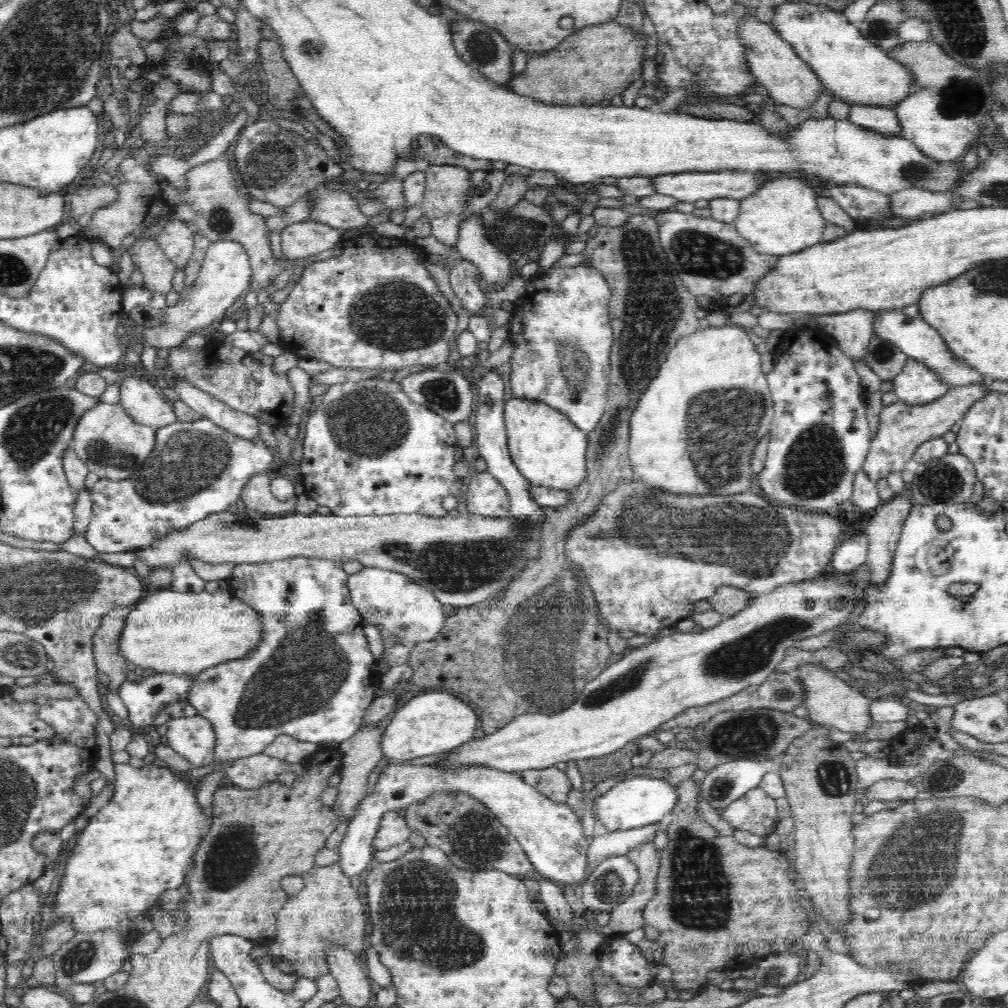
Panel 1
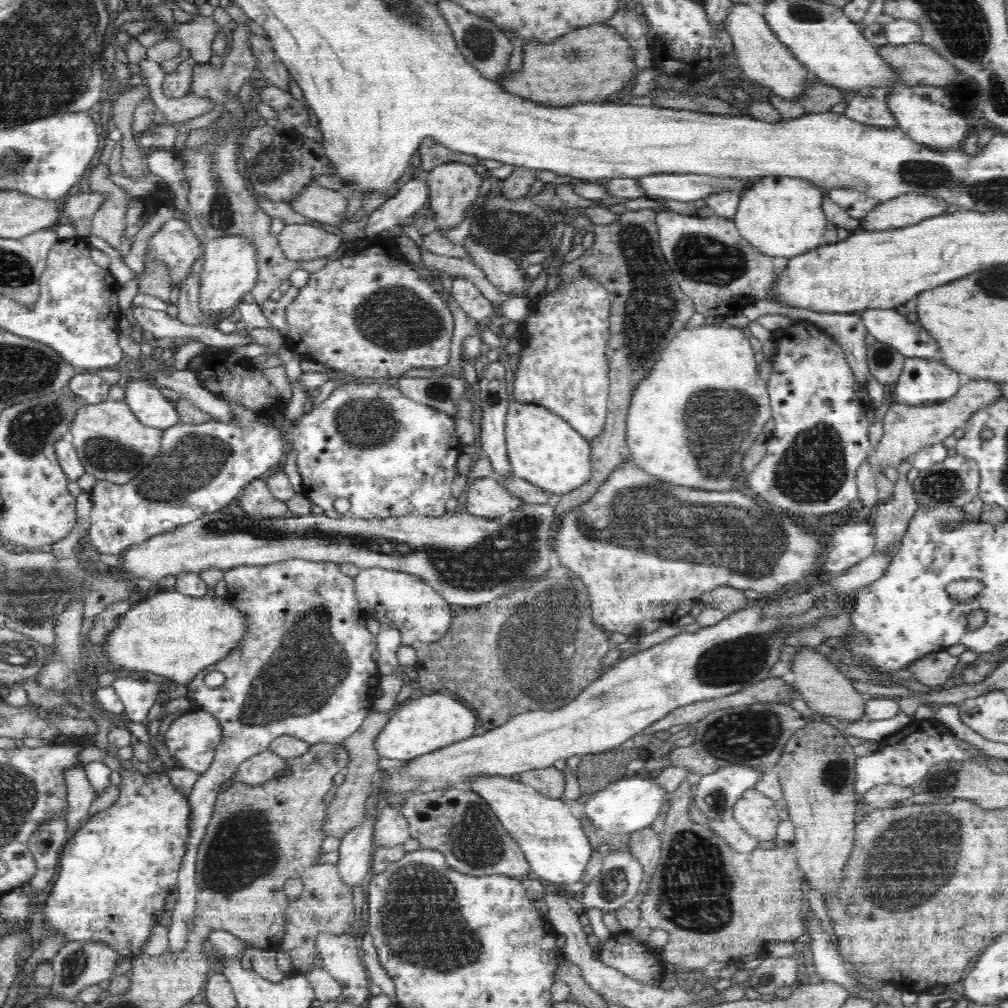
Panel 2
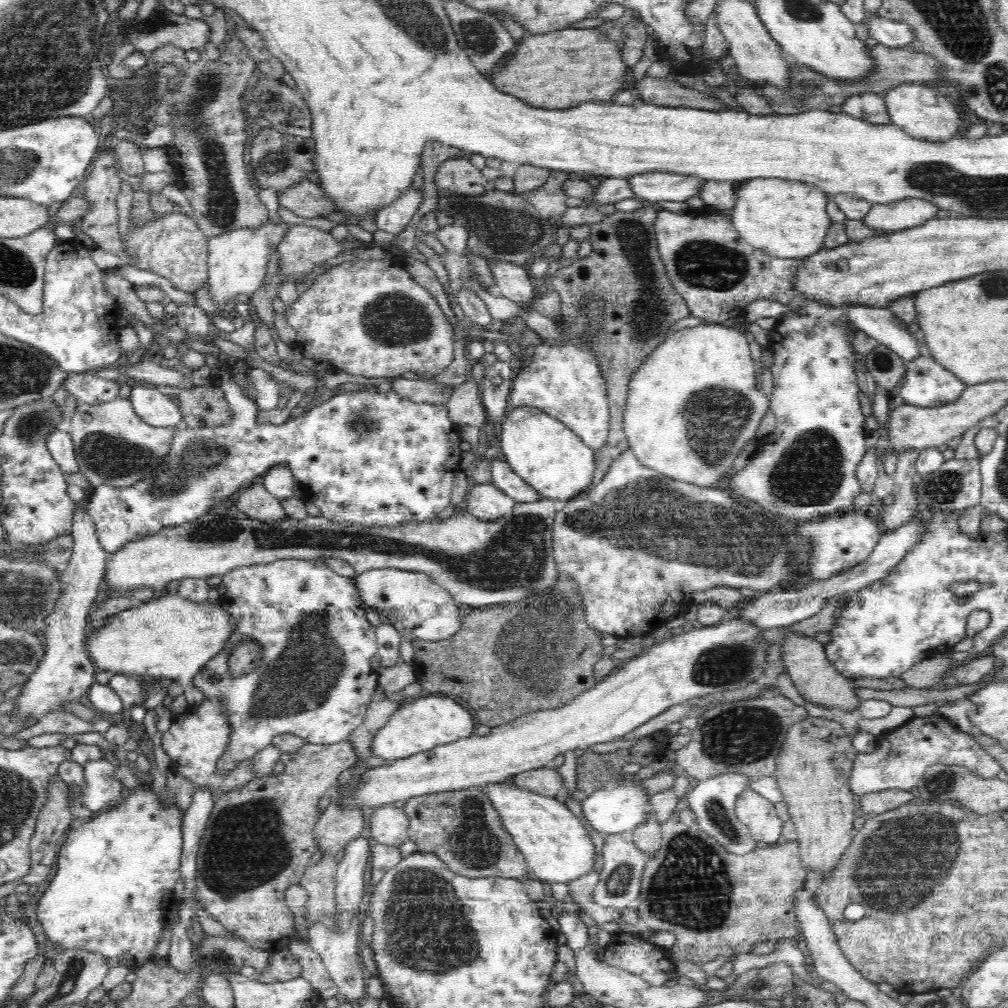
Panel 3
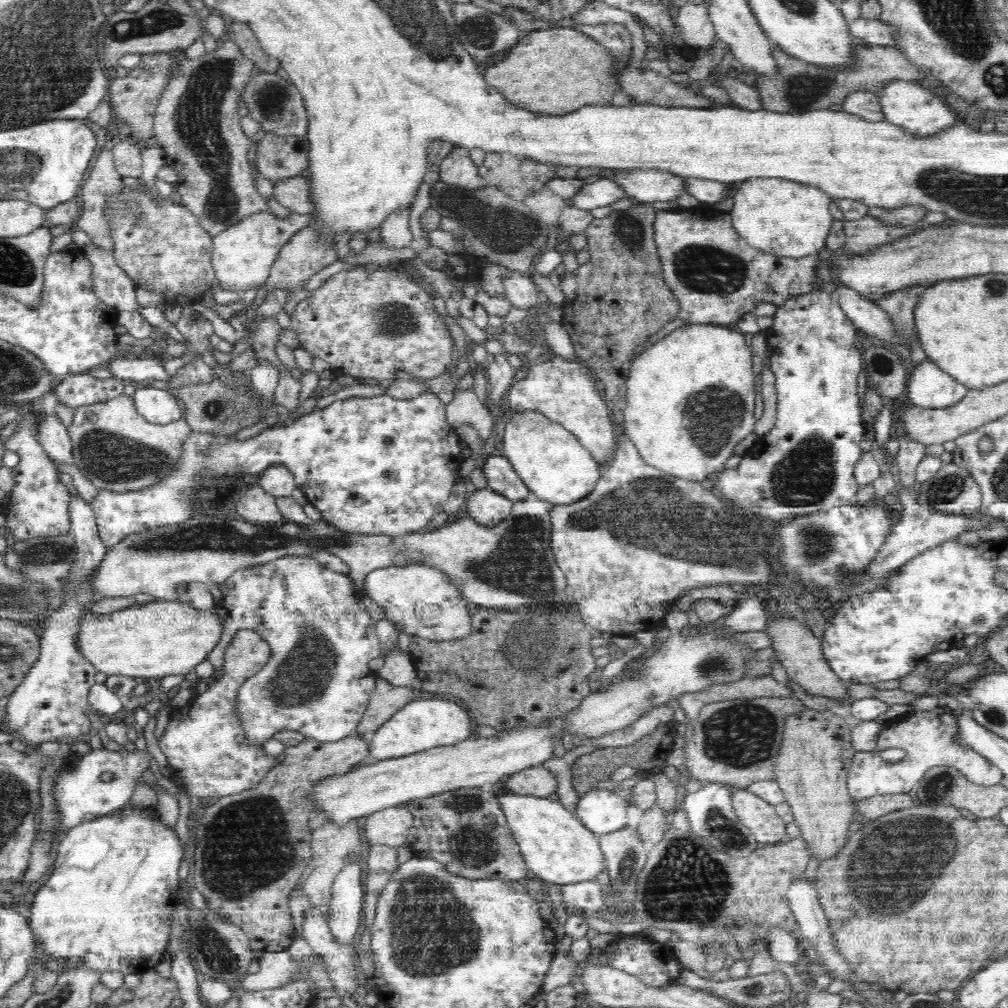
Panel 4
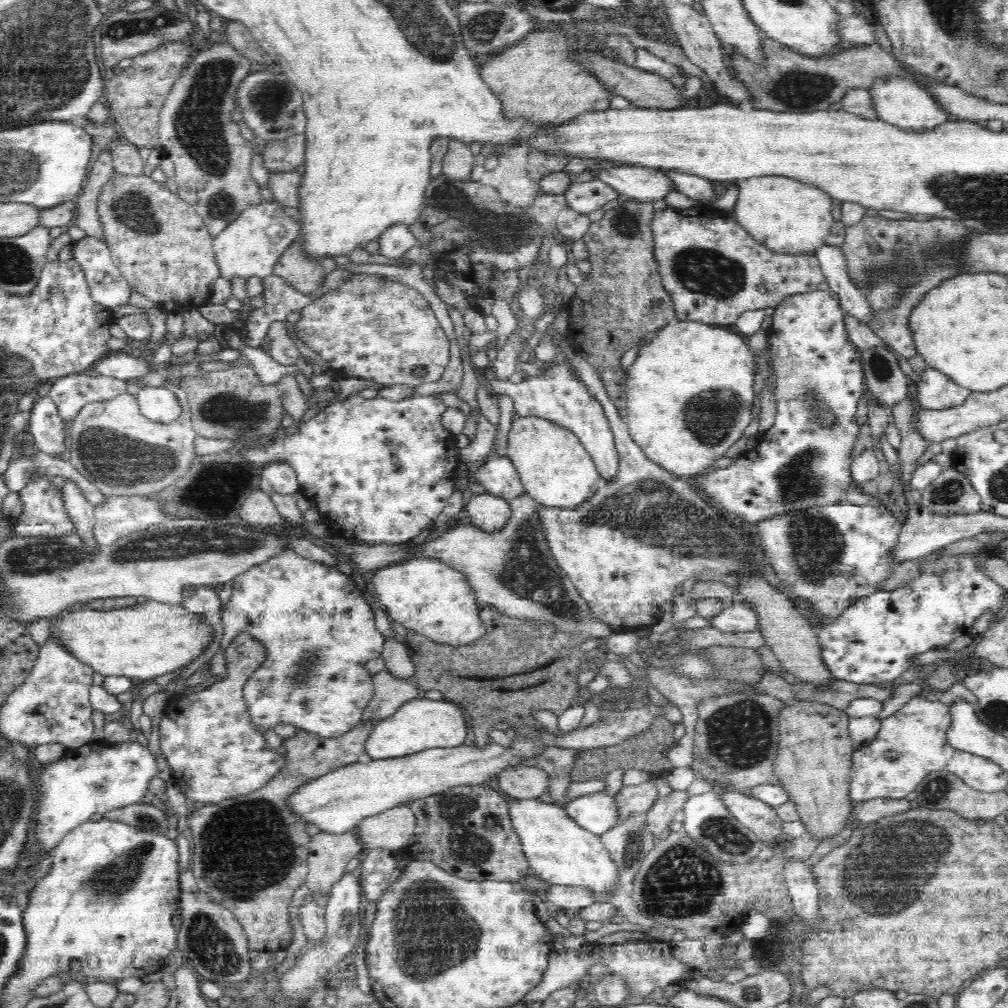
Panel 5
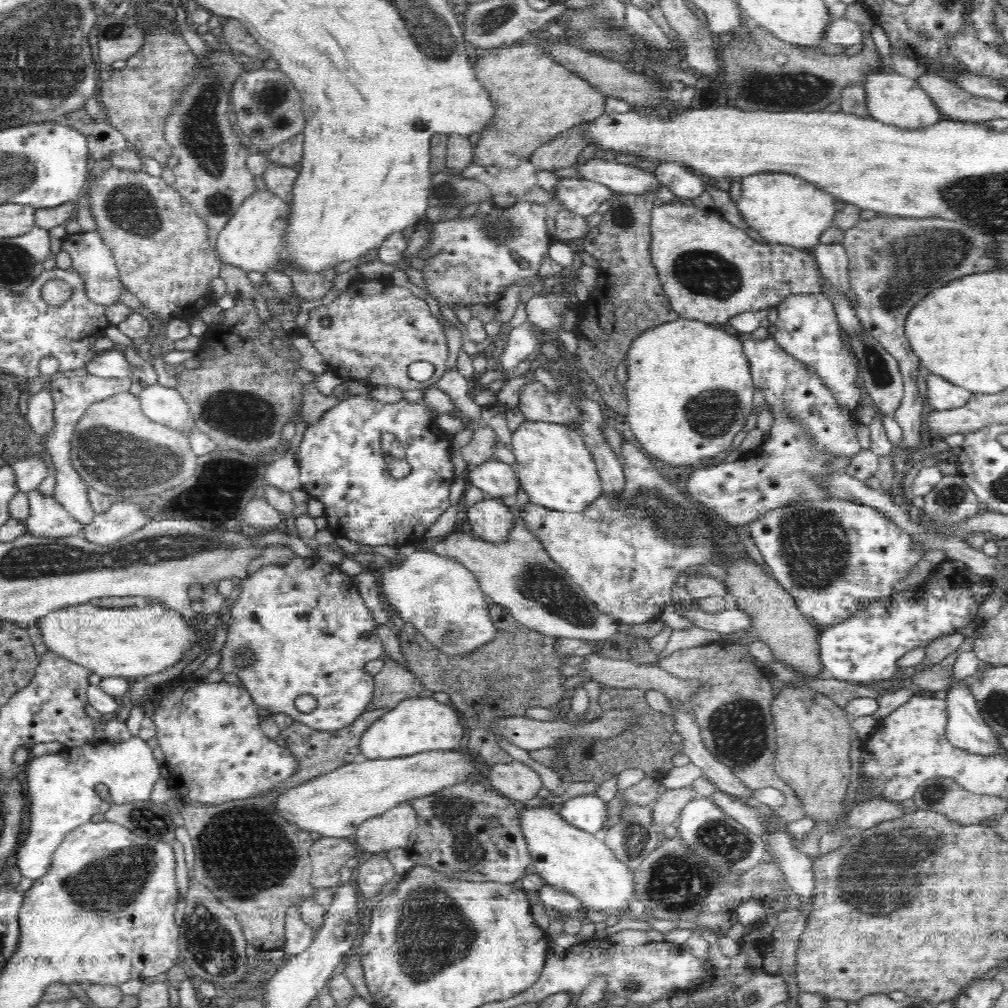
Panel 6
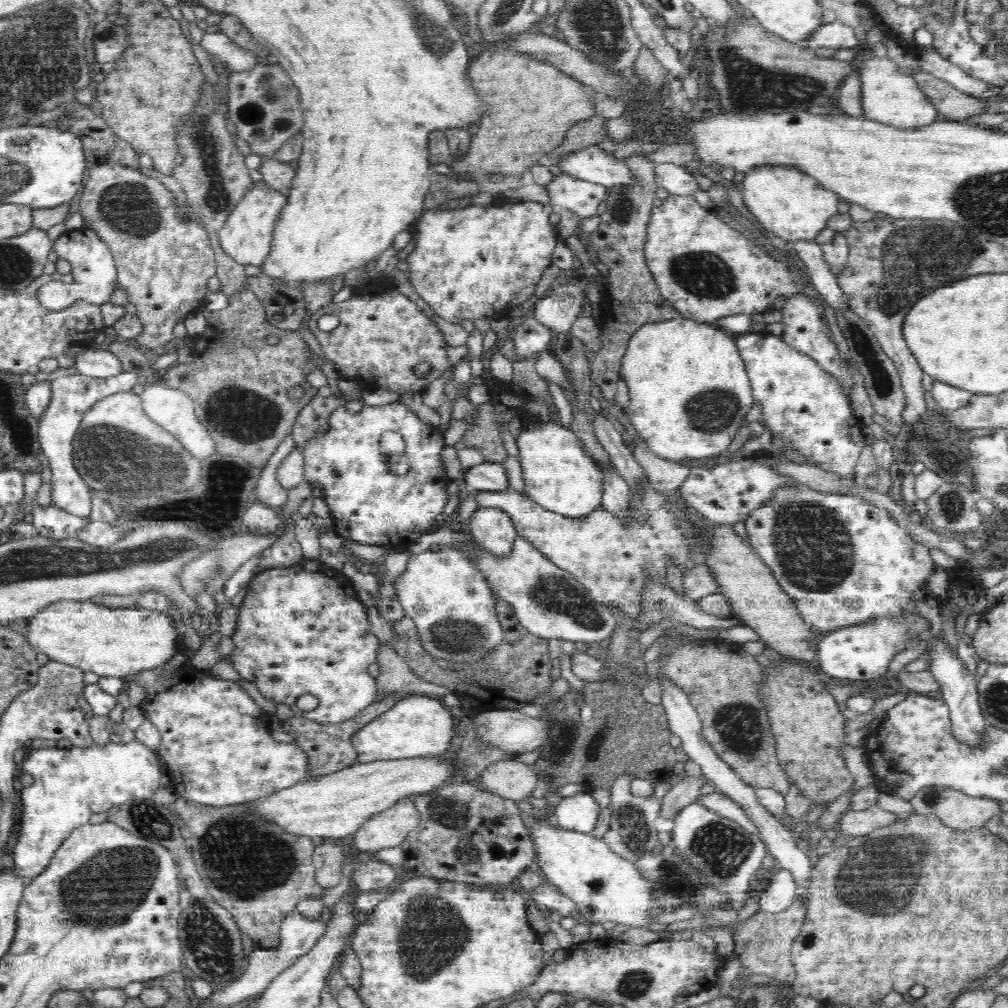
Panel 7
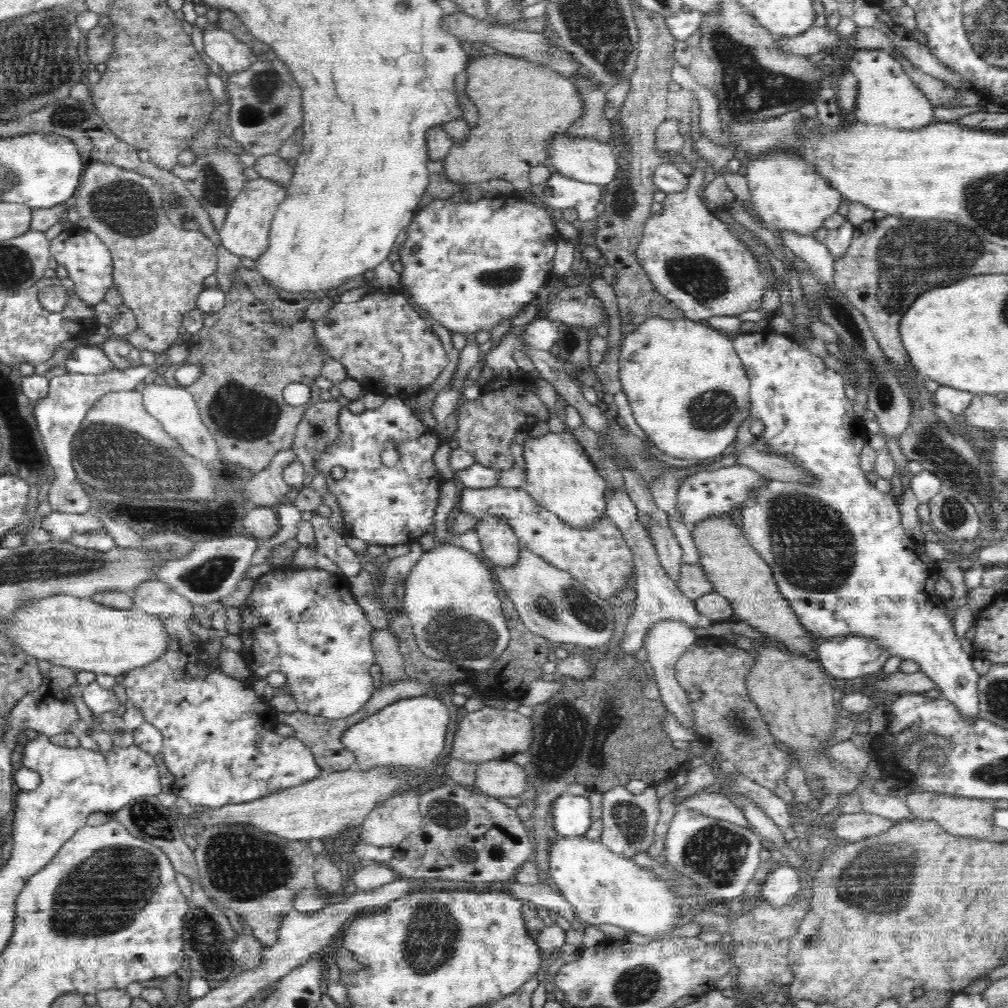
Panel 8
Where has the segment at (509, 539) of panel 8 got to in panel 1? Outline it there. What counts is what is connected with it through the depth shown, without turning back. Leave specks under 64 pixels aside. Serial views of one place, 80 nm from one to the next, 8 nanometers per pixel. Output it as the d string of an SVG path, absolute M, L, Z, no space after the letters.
M487 471L471 472L463 489L463 496L471 514L484 517L506 517L509 515L508 492Z

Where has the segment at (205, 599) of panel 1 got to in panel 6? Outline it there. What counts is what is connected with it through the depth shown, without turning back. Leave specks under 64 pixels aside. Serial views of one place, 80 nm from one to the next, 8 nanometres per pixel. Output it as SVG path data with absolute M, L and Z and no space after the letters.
M150 602L146 606L136 607L136 605L124 608L98 608L92 603L84 603L78 606L65 606L56 610L51 610L48 614L45 614L42 618L35 621L38 630L40 630L40 636L42 638L42 644L46 646L47 650L51 650L56 656L61 656L70 662L74 662L80 666L89 668L96 674L99 674L102 678L106 677L122 677L126 679L137 678L138 676L150 676L150 674L156 674L162 672L170 666L174 666L180 661L184 652L191 649L193 646L198 644L196 641L196 630L194 629L194 622L186 620L179 612L176 612L171 607L160 602Z

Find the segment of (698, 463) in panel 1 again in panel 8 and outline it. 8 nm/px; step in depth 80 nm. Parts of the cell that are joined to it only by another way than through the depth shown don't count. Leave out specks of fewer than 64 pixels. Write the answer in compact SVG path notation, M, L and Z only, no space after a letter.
M649 318L622 336L619 379L638 426L662 452L677 459L718 457L735 442L737 430L749 416L749 378L727 333L689 318Z

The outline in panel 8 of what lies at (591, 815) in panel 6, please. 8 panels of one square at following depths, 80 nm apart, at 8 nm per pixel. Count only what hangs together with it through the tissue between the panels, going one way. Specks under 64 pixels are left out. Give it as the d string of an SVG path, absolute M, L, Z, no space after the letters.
M565 792L552 803L552 826L560 836L583 836L590 825L590 801Z

